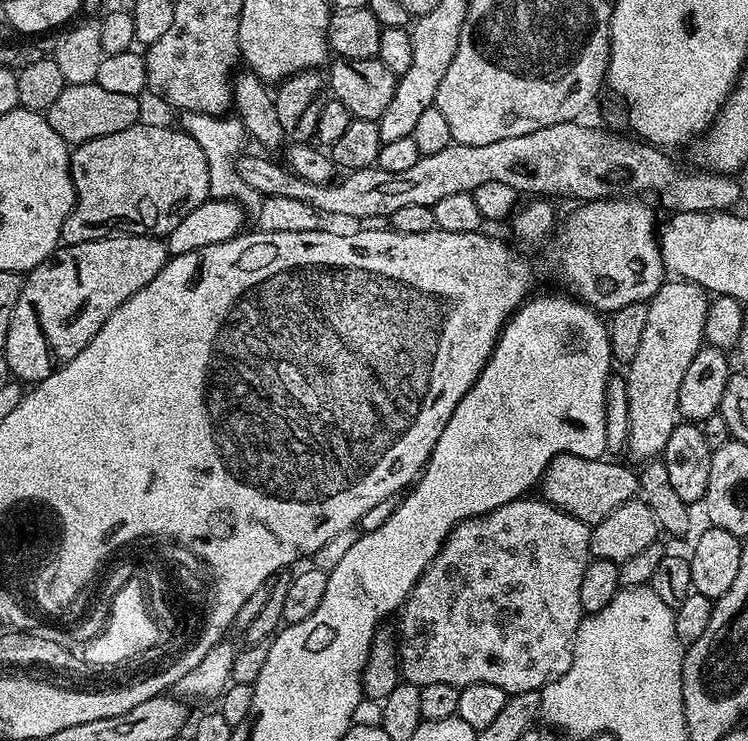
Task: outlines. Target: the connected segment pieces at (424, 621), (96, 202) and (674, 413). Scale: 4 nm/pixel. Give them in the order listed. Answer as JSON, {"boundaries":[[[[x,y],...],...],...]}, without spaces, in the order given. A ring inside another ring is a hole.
{"boundaries":[[[[521,498],[506,502],[506,506],[498,506],[492,512],[476,516],[472,520],[464,520],[454,528],[444,540],[440,552],[428,564],[428,569],[418,578],[418,582],[410,590],[408,599],[399,609],[400,634],[398,630],[398,655],[401,677],[407,683],[420,686],[431,686],[433,682],[446,682],[450,686],[461,689],[474,682],[490,682],[490,686],[502,686],[509,694],[517,692],[535,692],[544,687],[549,680],[555,680],[566,670],[570,670],[572,661],[572,643],[576,641],[576,632],[580,628],[582,613],[578,589],[582,586],[582,574],[586,570],[590,553],[590,528],[578,518],[558,510],[547,504],[543,498]]],[[[141,122],[130,126],[130,130],[118,130],[118,134],[102,134],[102,138],[90,138],[90,142],[82,142],[71,149],[70,159],[72,162],[72,181],[76,187],[76,204],[72,213],[66,218],[62,226],[61,241],[64,244],[81,244],[98,238],[106,238],[113,234],[126,236],[158,236],[164,238],[170,233],[182,218],[186,217],[195,207],[202,206],[209,199],[209,171],[207,169],[206,155],[203,154],[205,145],[199,143],[188,132],[180,128],[167,128],[164,124],[147,124]]],[[[679,278],[669,279],[661,284],[652,299],[647,301],[646,331],[642,333],[642,342],[638,346],[638,354],[626,365],[626,379],[630,394],[630,434],[628,435],[627,455],[632,455],[637,462],[659,457],[663,453],[666,442],[670,442],[670,434],[678,423],[678,389],[682,387],[682,377],[690,362],[694,362],[694,354],[705,347],[704,327],[710,303],[709,293],[699,284],[691,280]]]]}

